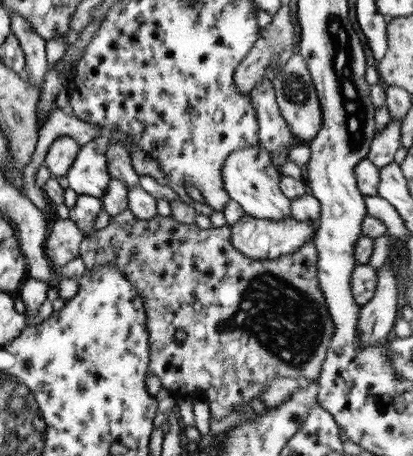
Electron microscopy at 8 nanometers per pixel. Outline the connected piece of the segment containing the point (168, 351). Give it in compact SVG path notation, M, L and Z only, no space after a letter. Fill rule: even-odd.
M127 208L125 211L122 211L121 213L118 213L117 215L114 215L111 218L111 221L109 222L109 225L106 225L103 229L97 230L96 232L93 232L91 236L85 235L83 238L83 241L80 245L80 258L84 261L86 269L93 269L94 267L97 267L99 265L106 265L106 263L110 263L110 265L116 265L121 273L124 273L124 276L128 278L129 281L132 282L132 284L135 286L135 289L138 291L139 295L141 296L141 299L144 301L144 310L146 313L146 320L147 320L147 329L148 329L148 346L150 347L150 362L148 363L148 370L153 373L153 375L157 375L159 377L159 381L161 381L163 387L167 387L167 389L185 389L187 393L191 393L191 391L203 391L204 395L207 395L207 399L209 399L208 404L210 405L210 411L211 416L213 419L223 419L223 417L227 417L227 415L231 415L232 411L238 407L238 405L250 405L251 401L255 398L262 397L263 390L270 385L272 379L276 379L277 377L289 377L293 379L301 378L305 382L309 381L316 381L319 379L322 365L325 363L325 358L330 346L331 338L333 338L334 333L334 323L332 320L332 317L330 316L327 304L325 303L324 293L322 292L317 274L317 262L318 262L318 253L317 248L314 242L314 238L316 237L313 235L313 238L310 240L307 240L301 247L293 253L279 256L277 259L273 260L254 260L249 257L245 257L240 251L237 251L231 245L230 242L230 235L231 230L229 225L223 225L221 227L213 227L202 229L196 226L196 224L183 224L180 221L177 221L176 219L173 219L170 215L169 216L161 216L159 214L155 215L155 217L152 217L149 220L141 220L137 219L133 212ZM179 329L183 329L184 332L187 333L187 339L183 341L183 343L175 341L175 333L179 331Z

